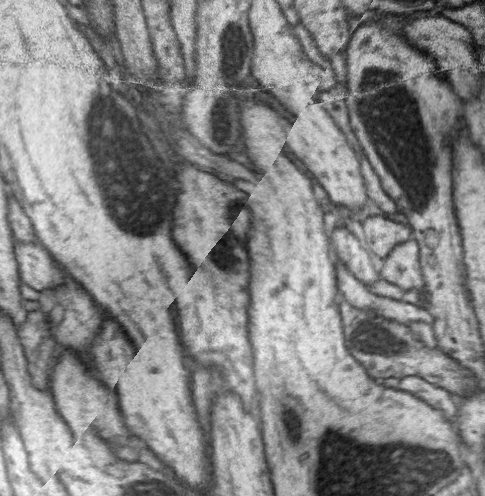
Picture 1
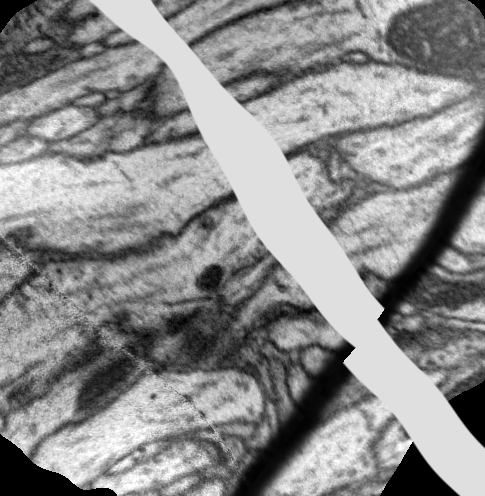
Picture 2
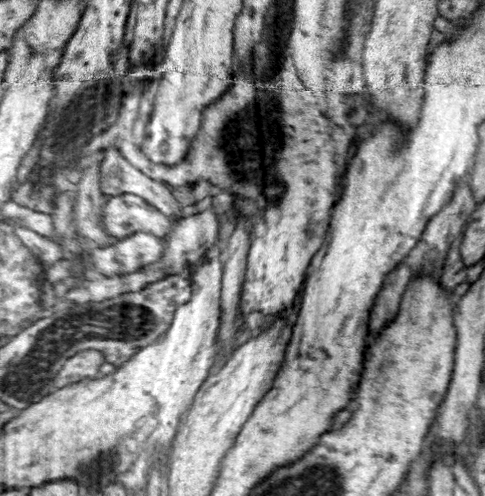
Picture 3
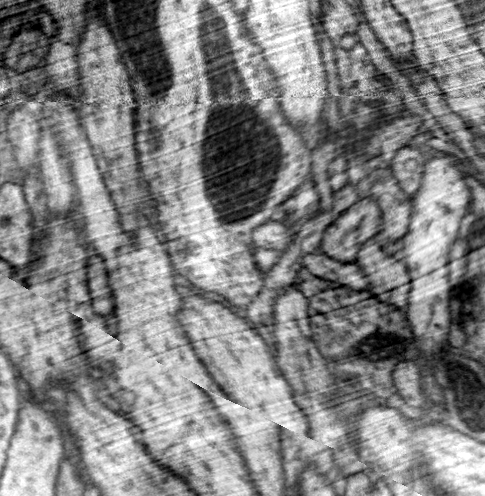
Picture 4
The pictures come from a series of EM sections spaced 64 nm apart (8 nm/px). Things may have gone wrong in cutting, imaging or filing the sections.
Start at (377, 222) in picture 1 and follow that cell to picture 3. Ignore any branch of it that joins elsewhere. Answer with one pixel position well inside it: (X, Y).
(132, 213)

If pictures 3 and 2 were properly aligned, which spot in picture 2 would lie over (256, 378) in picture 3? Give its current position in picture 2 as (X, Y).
(375, 143)

